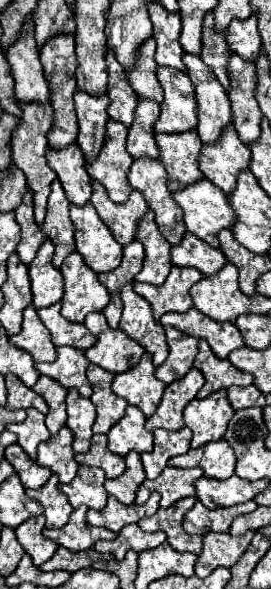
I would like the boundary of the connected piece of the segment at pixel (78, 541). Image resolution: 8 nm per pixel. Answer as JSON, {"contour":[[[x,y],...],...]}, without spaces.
{"contour":[[[88,507],[74,509],[70,515],[70,521],[62,529],[44,529],[44,535],[48,539],[54,539],[58,545],[62,545],[74,553],[94,547],[94,543],[100,539],[114,537],[114,533],[104,529],[104,527],[88,525],[86,511],[88,511]]]}

